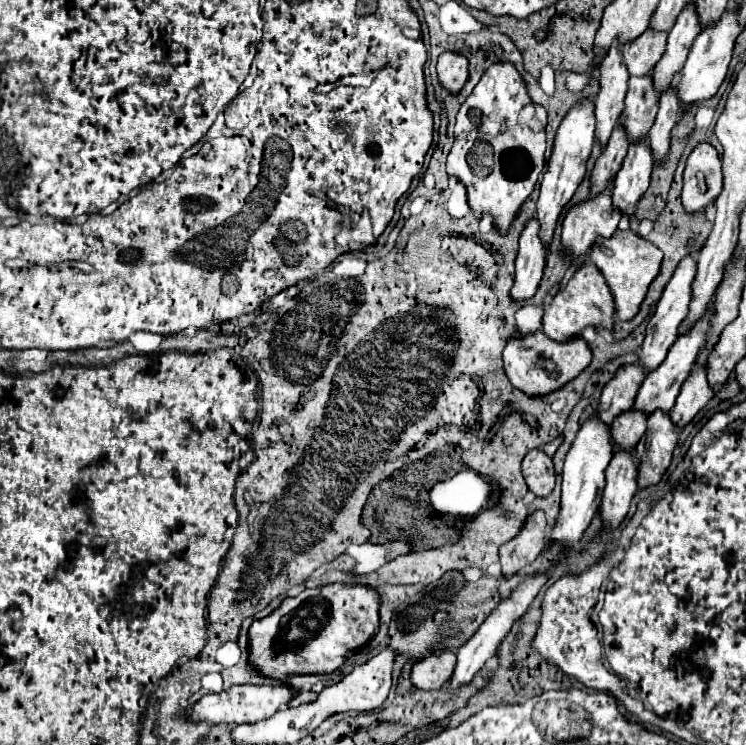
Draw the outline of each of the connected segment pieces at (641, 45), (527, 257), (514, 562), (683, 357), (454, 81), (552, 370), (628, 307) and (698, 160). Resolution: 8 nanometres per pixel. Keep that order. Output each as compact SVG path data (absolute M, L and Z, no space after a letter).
M646 29L640 37L634 41L628 41L622 47L624 63L628 67L630 75L646 75L652 71L656 61L660 61L664 47L666 47L668 33L654 33L652 29Z
M532 217L520 235L516 277L514 277L514 287L510 291L514 301L530 299L536 293L536 287L542 279L542 271L546 263L546 245L542 245L538 233L540 233L540 225L536 217Z
M534 511L526 517L522 529L514 539L500 547L500 563L506 579L514 577L520 569L528 567L546 545L546 515Z
M706 313L706 317L702 317L702 321L698 321L698 325L694 325L694 329L690 329L690 333L686 337L678 337L674 341L674 345L670 347L670 353L666 355L662 365L658 369L654 369L654 373L646 375L646 379L638 391L636 403L634 403L636 409L642 409L644 413L650 415L656 409L670 411L674 407L674 401L680 393L680 385L684 383L684 379L690 375L692 367L696 365L696 359L698 359L702 345L706 345L706 325L708 323L710 323L710 313Z
M444 51L438 57L438 77L446 91L458 93L468 79L468 59L458 51Z
M542 331L526 333L526 335L516 333L508 337L508 343L502 355L504 355L504 371L510 383L528 395L546 395L564 387L592 359L592 351L582 337L574 337L574 341L556 343L556 341L550 341L550 337L546 337Z
M616 229L614 237L598 239L594 243L594 247L590 249L588 257L600 269L600 273L604 275L604 279L608 281L608 287L610 287L614 303L616 303L616 317L620 321L632 319L638 313L642 299L646 297L648 285L652 283L652 279L660 271L662 251L654 243L650 243L648 239L636 235L630 229L626 229L626 231Z
M698 143L684 169L682 205L694 213L704 209L722 191L722 171L718 151L710 143Z

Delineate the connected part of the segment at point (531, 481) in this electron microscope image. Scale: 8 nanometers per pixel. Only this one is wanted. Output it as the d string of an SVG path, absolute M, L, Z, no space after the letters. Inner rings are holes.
M532 449L526 453L522 461L522 475L528 483L528 489L536 493L536 497L546 497L554 489L554 465L552 457L548 457L540 449Z

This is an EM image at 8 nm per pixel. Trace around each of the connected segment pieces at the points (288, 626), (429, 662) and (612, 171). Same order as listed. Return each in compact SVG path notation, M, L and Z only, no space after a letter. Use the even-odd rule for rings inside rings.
M328 583L314 589L304 589L296 597L286 597L268 617L256 619L250 627L248 665L256 675L286 681L294 675L334 673L348 657L364 649L380 627L380 595L374 587L362 583Z
M442 651L442 655L430 655L414 663L410 681L414 687L424 691L440 689L452 675L456 665L456 655L450 651Z
M618 123L602 151L602 155L598 157L594 171L592 171L592 195L600 193L600 189L606 189L608 183L614 179L614 175L618 173L624 157L626 157L626 149L628 149L628 137L626 137L626 127L622 123Z

